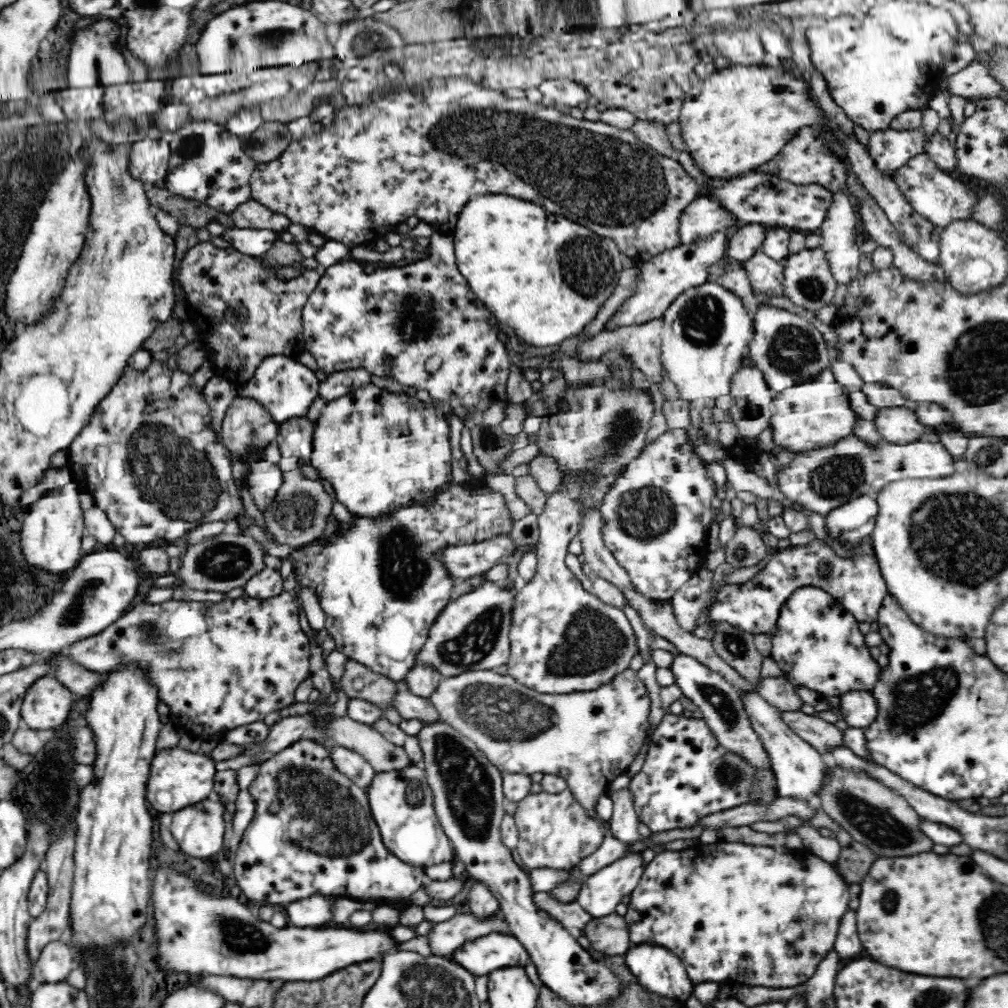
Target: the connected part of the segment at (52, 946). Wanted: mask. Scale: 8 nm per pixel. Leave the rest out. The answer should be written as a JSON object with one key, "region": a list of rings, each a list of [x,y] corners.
{"region":[[[51,942],[33,964],[33,980],[42,984],[60,982],[76,966],[72,950],[64,942]]]}

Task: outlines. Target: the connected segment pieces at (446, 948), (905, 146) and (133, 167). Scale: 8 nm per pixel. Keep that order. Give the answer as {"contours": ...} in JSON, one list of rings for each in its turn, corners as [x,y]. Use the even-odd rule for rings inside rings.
{"contours":[[[[463,909],[449,920],[436,923],[428,935],[433,954],[444,956],[463,945],[466,940],[474,940],[494,932],[510,934],[506,915],[500,909],[485,917]]],[[[890,127],[879,131],[868,131],[869,153],[878,169],[889,177],[904,166],[914,155],[924,153],[922,129],[892,130]]],[[[142,135],[131,142],[127,166],[129,175],[146,187],[155,185],[158,180],[165,180],[171,153],[166,138],[150,139]]]]}

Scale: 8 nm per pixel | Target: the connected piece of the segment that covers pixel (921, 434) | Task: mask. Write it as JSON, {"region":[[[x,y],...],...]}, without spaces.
{"region":[[[904,405],[879,408],[874,423],[885,442],[890,444],[912,444],[916,440],[926,441],[931,428],[918,419],[914,411]]]}

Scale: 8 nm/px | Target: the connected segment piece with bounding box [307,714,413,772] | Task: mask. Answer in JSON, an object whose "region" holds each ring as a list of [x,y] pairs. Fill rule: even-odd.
{"region":[[[348,714],[340,719],[335,719],[333,724],[326,731],[311,731],[307,737],[326,746],[339,746],[356,752],[362,756],[376,772],[386,772],[389,770],[400,770],[413,766],[413,761],[406,753],[403,746],[395,746],[378,734],[376,730],[364,723],[354,721]]]}

